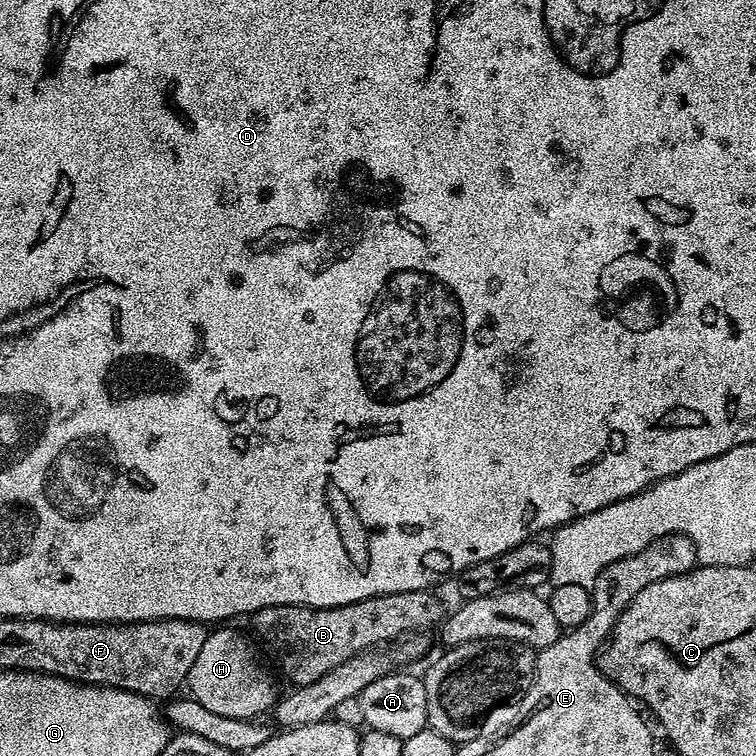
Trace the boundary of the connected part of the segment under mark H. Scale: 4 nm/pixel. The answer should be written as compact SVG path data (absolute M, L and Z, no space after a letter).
M227 626L209 631L194 666L190 666L186 688L191 699L202 702L206 710L222 714L222 718L242 718L256 720L263 712L271 713L278 699L276 684L268 673L266 665L260 661L256 648L244 637L243 631Z

